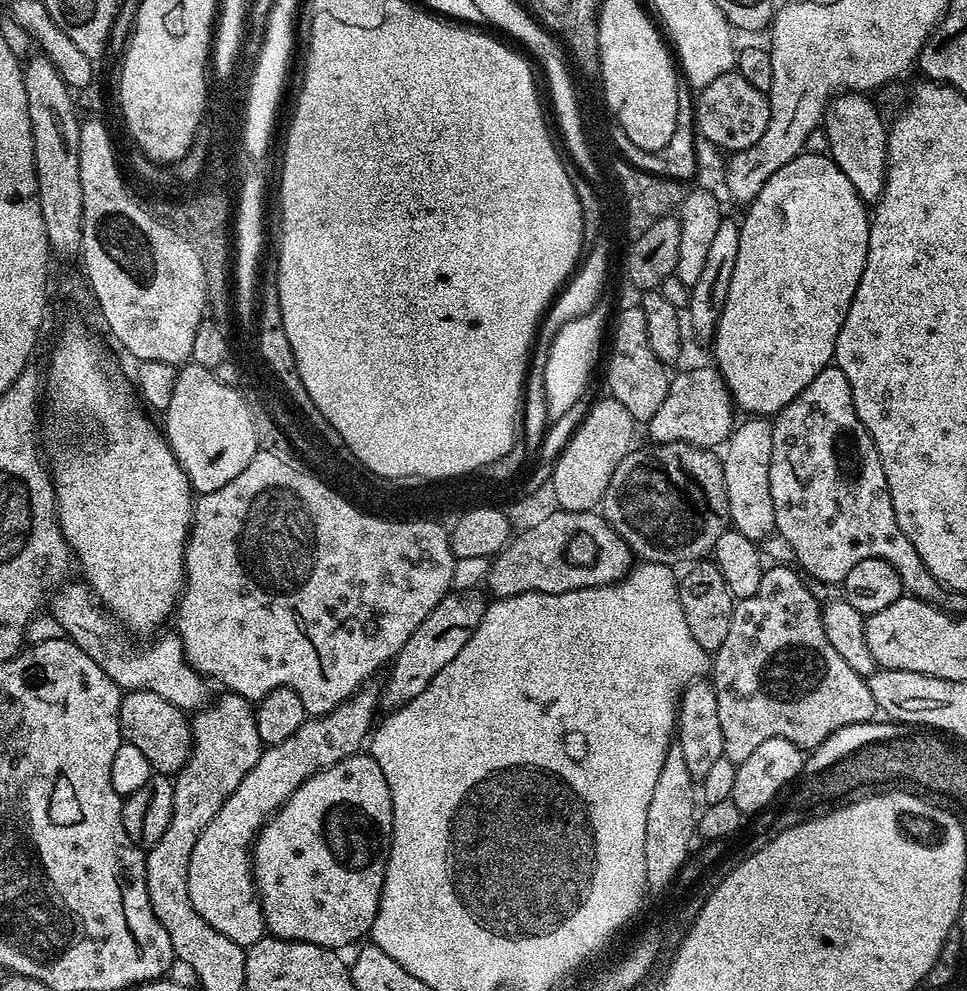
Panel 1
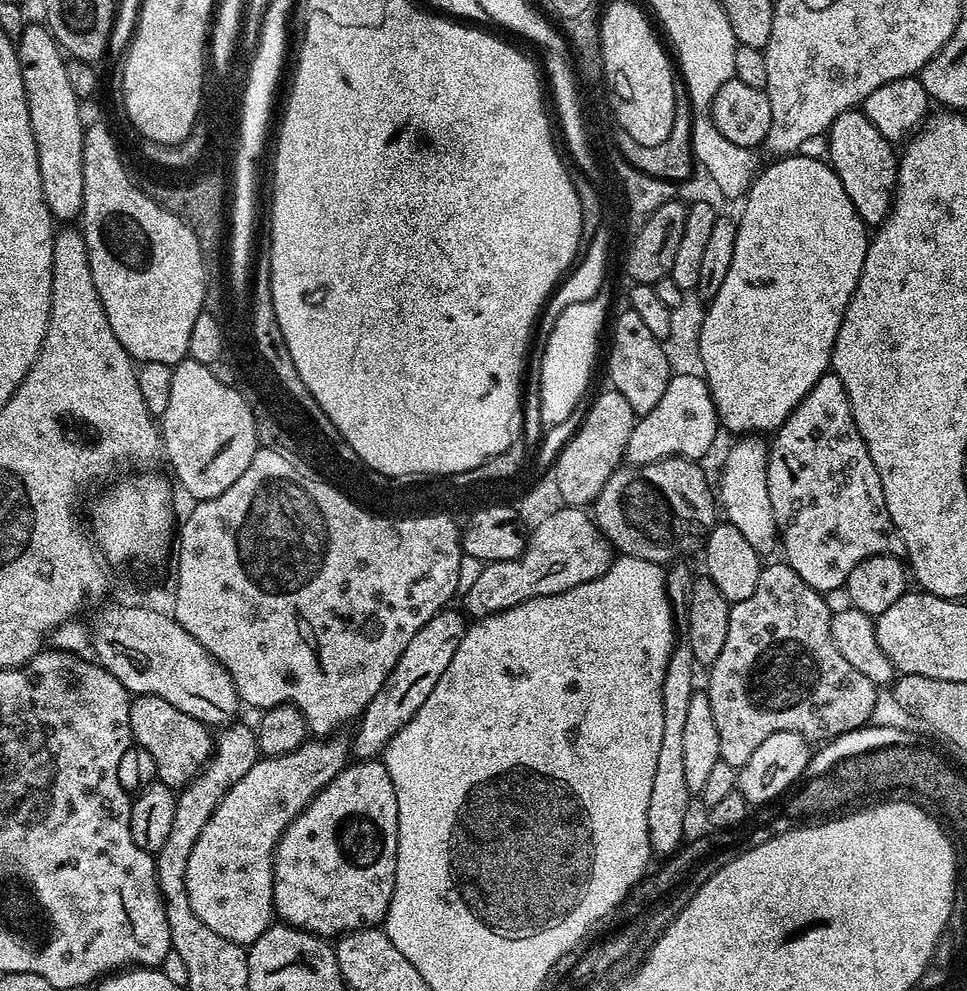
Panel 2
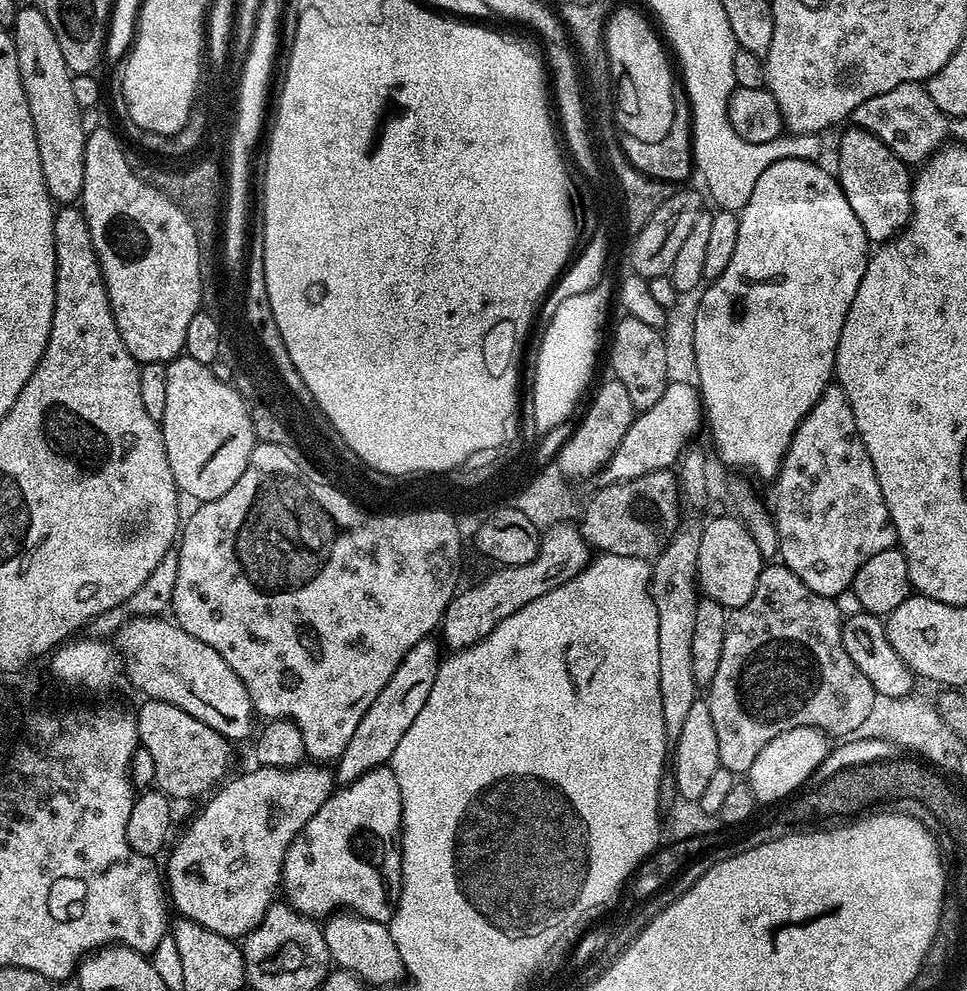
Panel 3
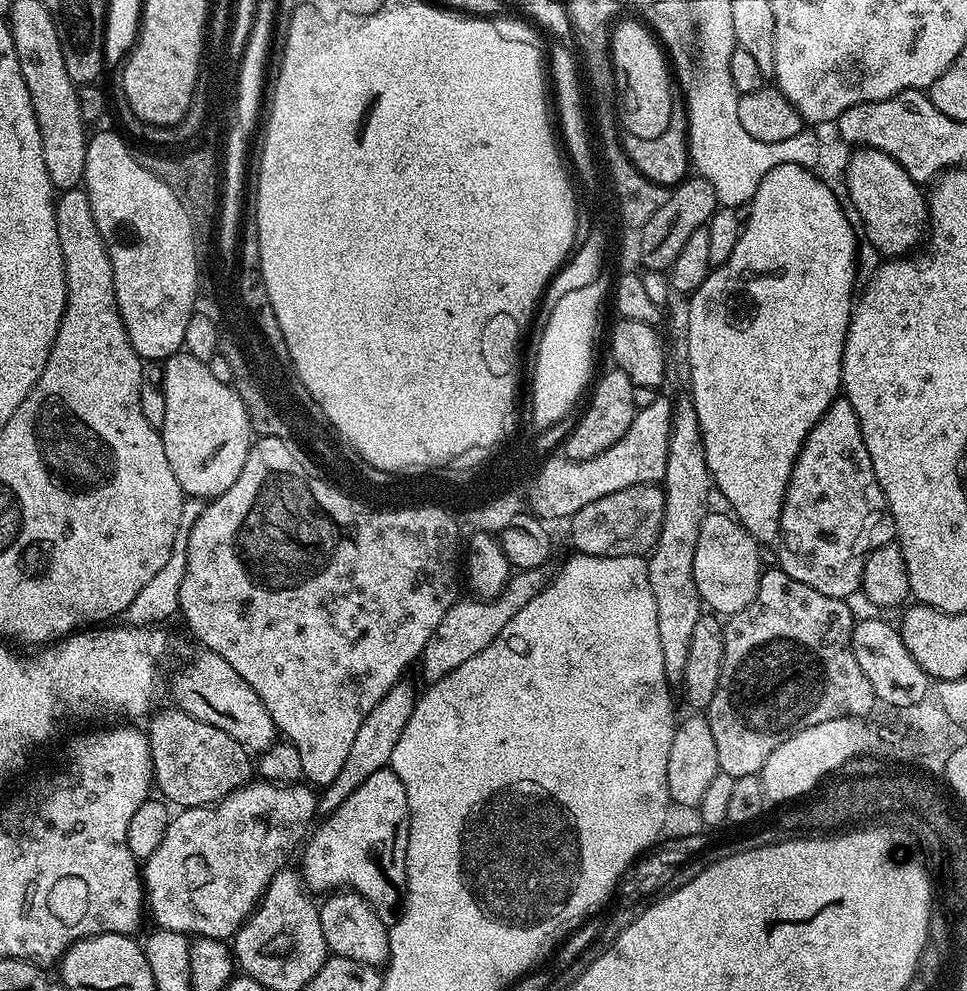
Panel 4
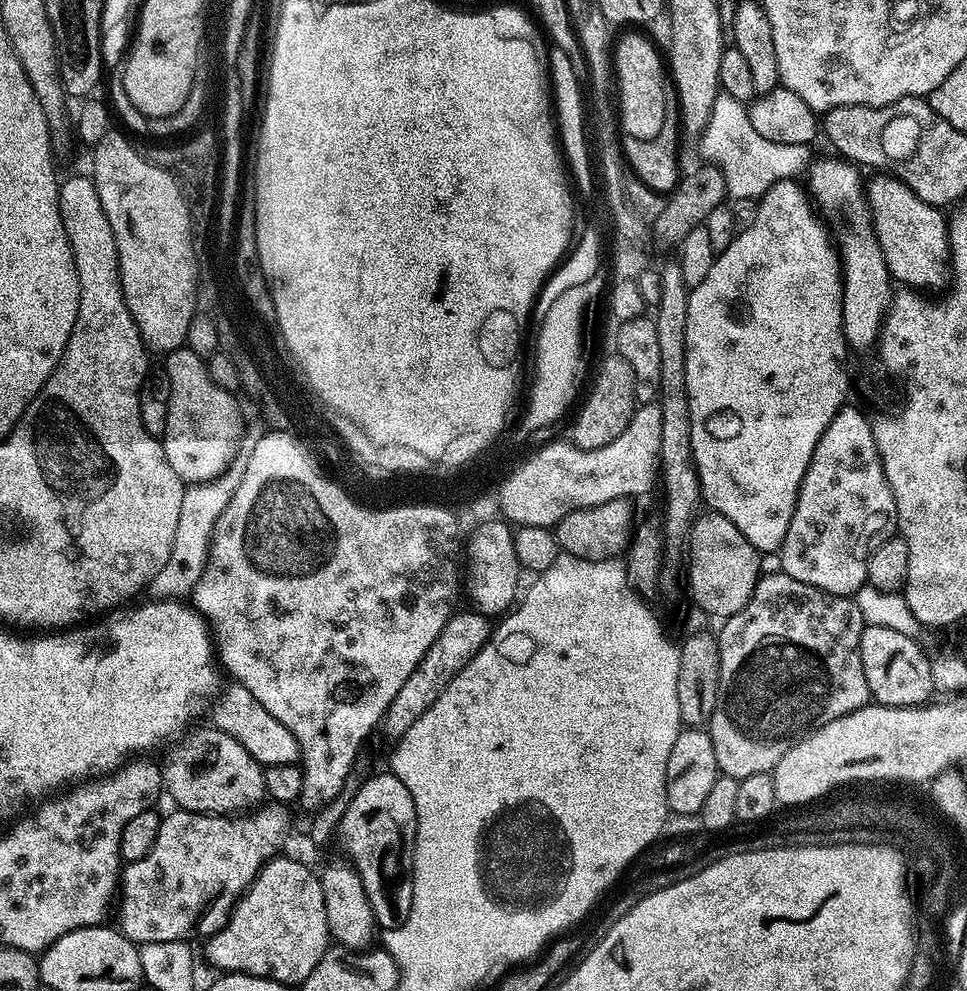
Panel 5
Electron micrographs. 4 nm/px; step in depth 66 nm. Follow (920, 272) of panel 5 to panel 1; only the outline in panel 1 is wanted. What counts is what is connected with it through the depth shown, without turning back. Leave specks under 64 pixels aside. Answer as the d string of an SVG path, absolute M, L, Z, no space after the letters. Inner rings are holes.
M859 92L837 95L824 113L822 127L828 136L828 152L838 170L850 178L854 190L858 190L863 200L875 202L880 198L884 176L888 173L888 129L886 120L880 117L881 109L868 99Z

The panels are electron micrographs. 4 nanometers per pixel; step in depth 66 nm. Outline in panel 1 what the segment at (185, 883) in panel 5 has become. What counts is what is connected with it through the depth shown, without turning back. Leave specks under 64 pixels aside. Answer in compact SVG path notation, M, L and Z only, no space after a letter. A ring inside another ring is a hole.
M365 686L325 716L305 719L304 724L286 738L286 742L265 747L254 770L238 782L238 790L230 794L222 810L210 818L210 826L198 834L194 854L190 854L190 902L194 902L194 910L198 910L198 914L218 930L218 934L226 934L230 942L238 942L238 946L246 950L265 936L264 911L252 871L256 837L291 798L294 790L298 790L298 786L346 757L357 755L363 744L365 747L377 723L376 707L379 709L381 704L377 689L375 692L372 686Z

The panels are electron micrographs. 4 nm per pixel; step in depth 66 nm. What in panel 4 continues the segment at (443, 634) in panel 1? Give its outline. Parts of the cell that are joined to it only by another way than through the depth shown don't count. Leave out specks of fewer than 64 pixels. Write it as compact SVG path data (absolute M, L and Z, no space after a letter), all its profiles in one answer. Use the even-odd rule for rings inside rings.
M407 679L398 681L394 687L366 714L362 726L358 726L358 734L354 737L354 746L350 746L350 754L346 757L346 763L342 765L342 774L334 778L317 797L317 813L327 816L338 808L354 792L370 774L389 767L394 754L394 746L398 746L398 738L402 738L402 730L406 730L406 722L414 714L414 706L418 699L418 690Z

